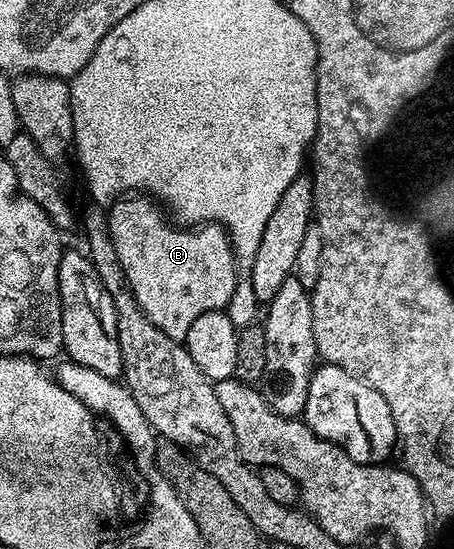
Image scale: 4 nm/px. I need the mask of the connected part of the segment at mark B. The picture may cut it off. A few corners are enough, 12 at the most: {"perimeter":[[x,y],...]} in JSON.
{"perimeter":[[153,197],[109,203],[136,304],[182,342],[225,310],[240,271],[217,224]]}

